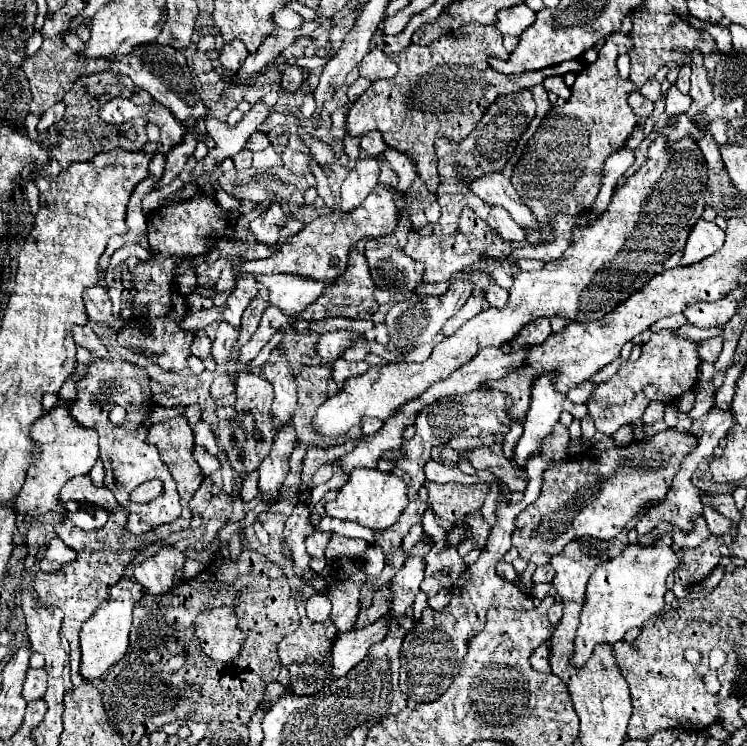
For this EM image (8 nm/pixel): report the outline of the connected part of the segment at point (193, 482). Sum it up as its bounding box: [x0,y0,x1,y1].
[147,416,203,532]

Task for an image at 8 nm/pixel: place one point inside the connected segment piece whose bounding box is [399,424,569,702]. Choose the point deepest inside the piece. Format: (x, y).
(432, 653)

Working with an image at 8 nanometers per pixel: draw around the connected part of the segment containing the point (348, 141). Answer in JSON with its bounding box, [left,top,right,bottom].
[343,136,359,160]

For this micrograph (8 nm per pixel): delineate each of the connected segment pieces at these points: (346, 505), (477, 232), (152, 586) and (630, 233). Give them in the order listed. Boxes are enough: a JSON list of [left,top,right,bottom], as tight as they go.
[[325,468,407,530],[405,208,515,282],[133,544,187,594],[311,136,707,438]]

